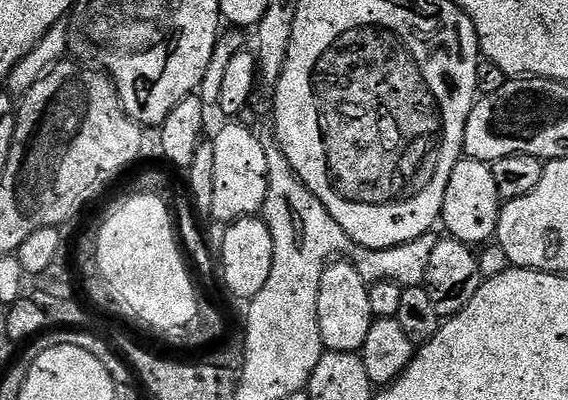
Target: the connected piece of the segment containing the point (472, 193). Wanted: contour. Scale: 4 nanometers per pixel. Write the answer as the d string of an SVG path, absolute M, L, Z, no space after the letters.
M462 157L454 165L454 173L450 173L450 181L446 185L446 193L442 201L440 219L449 236L459 243L477 245L491 240L496 233L502 200L498 193L498 185L494 185L494 173L491 166L477 159Z

